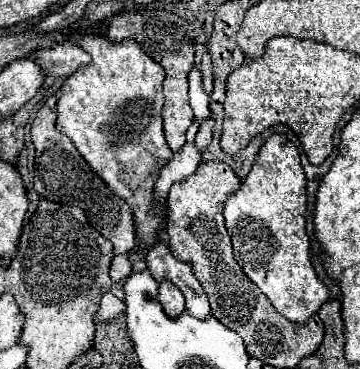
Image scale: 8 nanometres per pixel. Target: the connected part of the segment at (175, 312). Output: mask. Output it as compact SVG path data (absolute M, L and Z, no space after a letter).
M162 281L158 289L158 301L164 307L164 313L168 317L178 317L184 311L184 295L178 291L178 287L170 281Z

